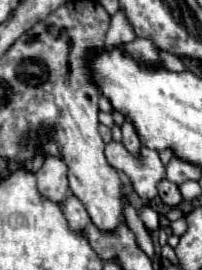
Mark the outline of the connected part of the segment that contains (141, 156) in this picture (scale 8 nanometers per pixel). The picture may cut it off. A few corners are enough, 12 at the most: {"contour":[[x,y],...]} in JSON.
{"contour":[[106,144],[106,160],[132,180],[142,200],[158,196],[166,166],[156,150],[132,154]]}

